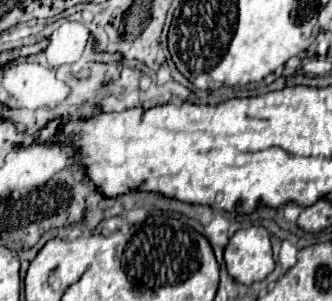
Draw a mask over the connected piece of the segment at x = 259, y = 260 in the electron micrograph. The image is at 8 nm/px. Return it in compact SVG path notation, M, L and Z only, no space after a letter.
M260 225L236 231L224 249L224 261L234 281L242 285L262 281L274 271L270 233Z

